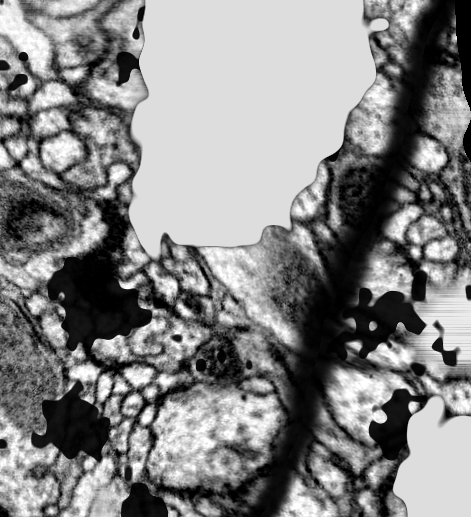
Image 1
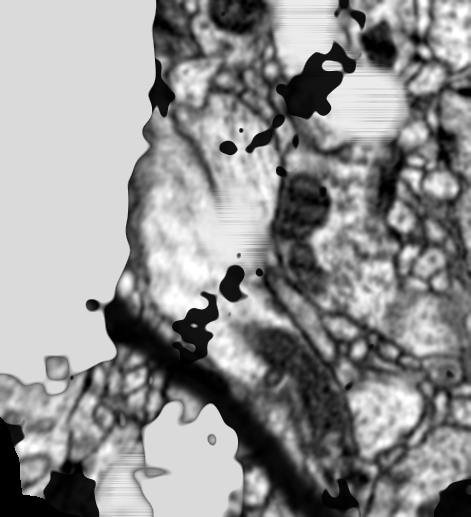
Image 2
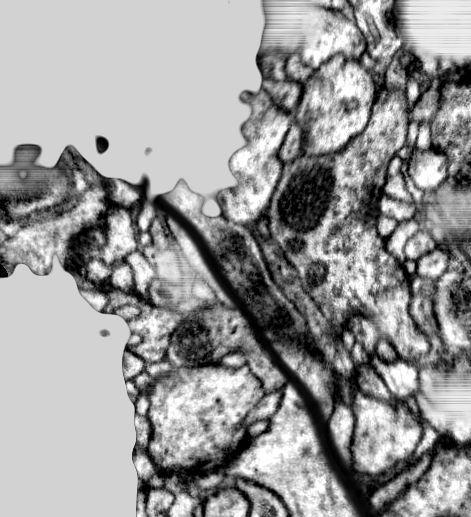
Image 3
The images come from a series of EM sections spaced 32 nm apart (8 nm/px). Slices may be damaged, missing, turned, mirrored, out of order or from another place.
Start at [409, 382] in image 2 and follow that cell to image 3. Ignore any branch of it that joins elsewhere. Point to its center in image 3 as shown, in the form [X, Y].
[383, 434]

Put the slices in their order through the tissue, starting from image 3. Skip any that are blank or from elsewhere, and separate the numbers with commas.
3, 1, 2

